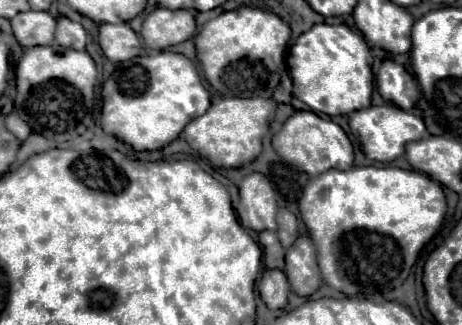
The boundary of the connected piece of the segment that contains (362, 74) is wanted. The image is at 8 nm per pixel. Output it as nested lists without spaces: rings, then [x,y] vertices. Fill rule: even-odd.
[[[346,24],[312,26],[296,40],[296,46],[290,48],[290,56],[286,62],[294,82],[294,96],[308,104],[314,112],[336,116],[370,106],[370,96],[374,88],[370,48],[364,36],[348,28]]]

